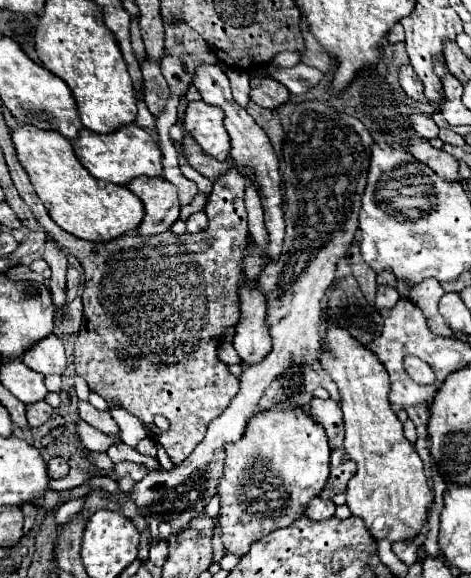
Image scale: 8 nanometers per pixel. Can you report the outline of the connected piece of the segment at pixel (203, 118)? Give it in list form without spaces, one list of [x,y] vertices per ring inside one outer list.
[[[195,100],[187,104],[183,126],[187,134],[201,146],[201,150],[217,160],[229,158],[229,134],[223,126],[221,108],[209,106],[203,100]]]

